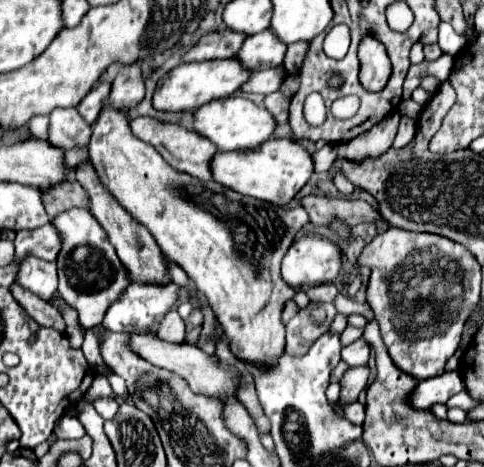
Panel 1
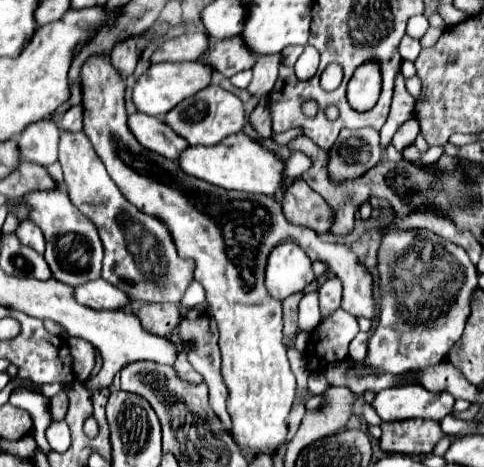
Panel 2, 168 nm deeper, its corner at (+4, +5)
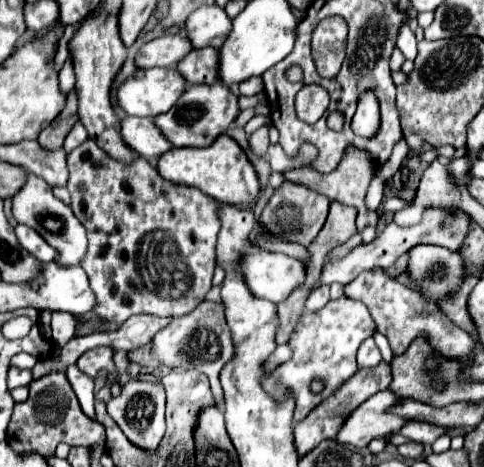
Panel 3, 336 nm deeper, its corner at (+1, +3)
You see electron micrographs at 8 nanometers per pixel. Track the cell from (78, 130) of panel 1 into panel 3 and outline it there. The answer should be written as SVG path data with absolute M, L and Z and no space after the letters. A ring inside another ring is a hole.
M85 139L77 149L73 149L67 157L67 165L69 165L67 189L71 193L71 209L73 209L75 217L85 225L87 237L89 237L87 257L83 259L81 267L89 275L91 289L93 289L95 297L99 299L99 305L93 309L99 315L99 319L109 321L109 323L123 323L131 315L139 315L139 313L149 313L149 315L159 315L159 317L181 317L183 313L189 313L191 309L195 309L195 305L199 305L205 299L207 291L211 289L211 279L213 279L213 271L215 271L215 241L217 241L217 233L219 233L217 201L211 201L211 197L203 195L195 187L175 185L171 181L165 181L145 159L141 159L133 165L119 165L119 163L115 165L115 161L111 157L107 157L107 153L103 153L103 149L99 149L93 139Z

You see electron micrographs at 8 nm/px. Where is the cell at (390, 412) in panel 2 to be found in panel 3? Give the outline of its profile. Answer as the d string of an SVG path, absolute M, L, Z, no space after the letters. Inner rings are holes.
M391 389L375 393L347 417L345 425L341 427L335 439L343 445L353 445L361 449L361 447L367 447L373 437L379 437L379 435L387 437L389 433L395 433L405 423L409 423L409 419L403 419L397 413L387 411L397 403L399 403L399 397L393 395Z

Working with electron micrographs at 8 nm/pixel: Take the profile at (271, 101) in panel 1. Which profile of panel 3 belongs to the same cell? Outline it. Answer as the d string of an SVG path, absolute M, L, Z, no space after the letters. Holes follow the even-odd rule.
M261 127L259 131L255 131L249 139L249 145L255 153L259 155L265 155L267 153L267 147L269 147L269 137L267 137L267 127Z

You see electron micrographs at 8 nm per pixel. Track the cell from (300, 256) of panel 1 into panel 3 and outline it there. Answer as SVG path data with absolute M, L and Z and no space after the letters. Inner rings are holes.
M255 251L243 261L243 277L255 297L279 305L307 279L307 267L283 253Z

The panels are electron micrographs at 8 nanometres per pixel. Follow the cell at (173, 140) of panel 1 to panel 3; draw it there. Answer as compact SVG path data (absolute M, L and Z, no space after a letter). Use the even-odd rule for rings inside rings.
M125 117L121 121L121 133L127 145L151 163L155 163L163 153L171 149L171 143L167 143L163 133L155 129L153 119Z

